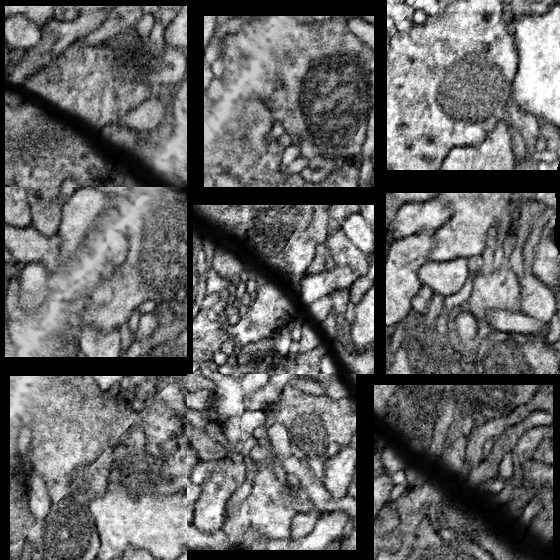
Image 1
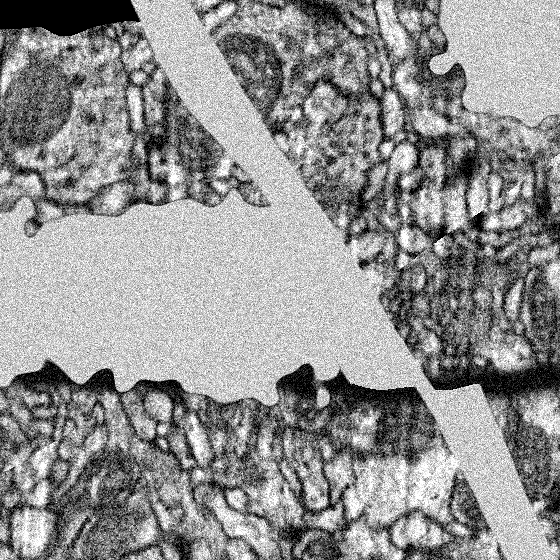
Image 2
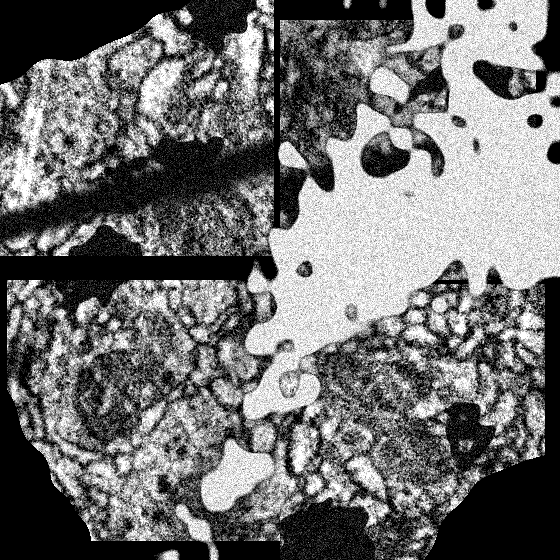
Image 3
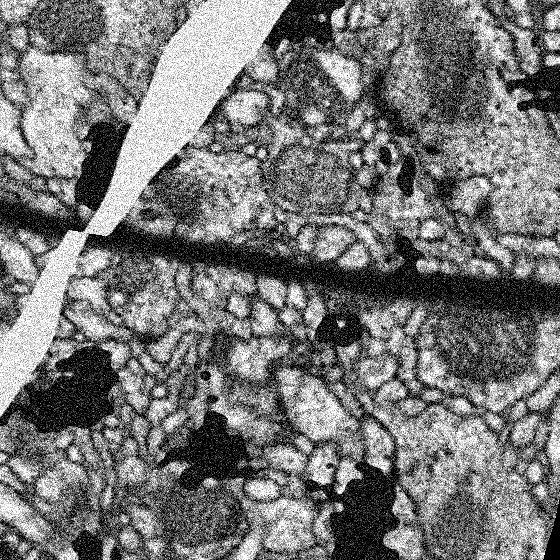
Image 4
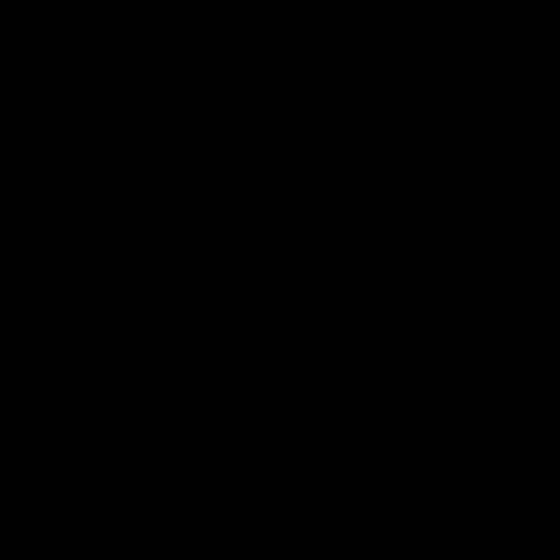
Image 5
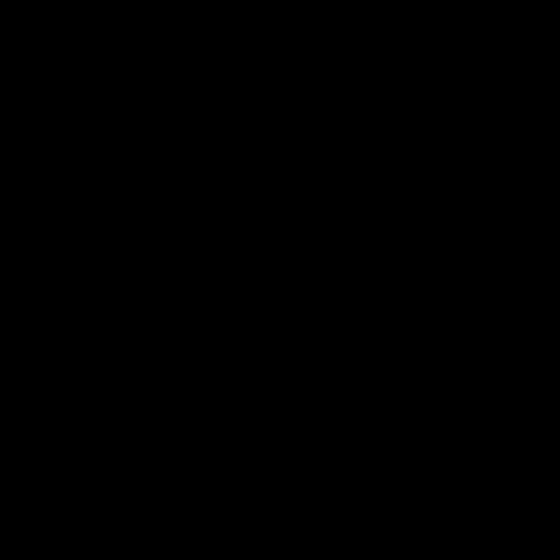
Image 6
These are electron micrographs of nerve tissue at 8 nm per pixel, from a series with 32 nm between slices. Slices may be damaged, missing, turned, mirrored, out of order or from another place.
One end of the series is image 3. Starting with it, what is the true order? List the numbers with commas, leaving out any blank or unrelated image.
3, 2, 1, 4

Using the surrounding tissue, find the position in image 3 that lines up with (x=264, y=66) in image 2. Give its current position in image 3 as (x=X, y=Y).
(x=95, y=383)

